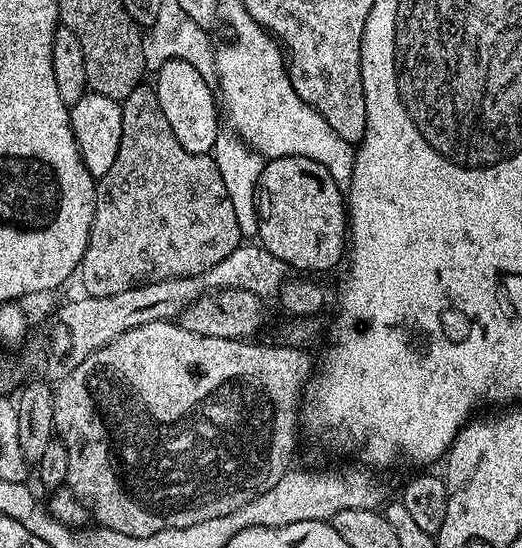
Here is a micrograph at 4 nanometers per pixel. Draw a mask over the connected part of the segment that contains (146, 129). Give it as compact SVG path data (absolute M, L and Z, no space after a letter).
M143 83L132 91L123 101L122 118L124 127L120 131L120 151L116 151L116 159L108 175L97 178L94 190L96 191L96 207L92 219L92 231L88 239L88 247L84 251L84 259L80 266L80 278L85 296L107 297L108 295L120 295L120 291L135 289L148 283L160 283L164 279L176 279L177 277L197 277L204 271L216 267L222 259L228 259L232 251L236 251L239 245L243 244L244 238L240 231L240 223L236 223L236 210L232 207L232 199L228 199L228 187L224 187L224 178L220 175L220 167L216 167L213 156L210 153L193 153L184 147L180 147L180 139L172 132L168 124L168 118L160 107L157 88L153 84Z

